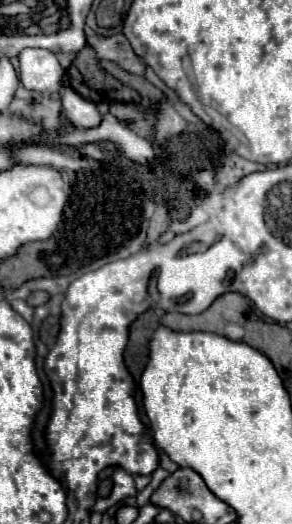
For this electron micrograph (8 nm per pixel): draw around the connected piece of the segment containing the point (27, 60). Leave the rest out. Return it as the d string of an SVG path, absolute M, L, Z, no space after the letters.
M27 48L19 54L21 84L39 94L47 94L49 98L59 98L63 82L63 68L53 52L39 50L39 48Z

